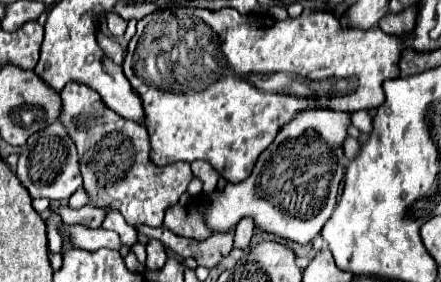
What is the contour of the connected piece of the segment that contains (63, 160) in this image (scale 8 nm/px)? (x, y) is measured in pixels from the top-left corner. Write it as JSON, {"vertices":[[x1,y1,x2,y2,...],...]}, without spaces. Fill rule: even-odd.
{"vertices":[[57,121,57,123,51,123,49,127,45,127,43,131,29,137,29,141,23,147,23,153,19,157,17,177,33,199,47,197,47,199,67,201,83,185,81,171,79,171,77,147,73,145,73,139,69,137,65,125,61,125]]}

